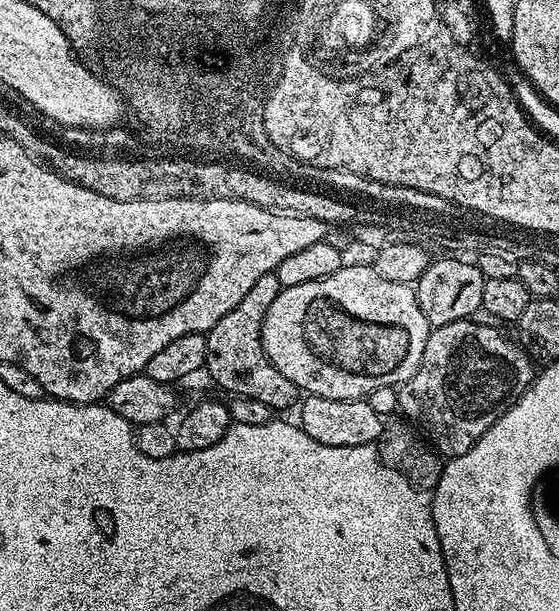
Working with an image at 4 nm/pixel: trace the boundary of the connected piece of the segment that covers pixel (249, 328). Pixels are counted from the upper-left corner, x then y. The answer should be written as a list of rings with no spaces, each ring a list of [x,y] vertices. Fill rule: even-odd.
[[[275,274],[260,276],[260,280],[256,280],[256,284],[252,284],[252,288],[248,288],[248,296],[244,296],[244,300],[240,300],[240,304],[236,304],[236,308],[232,308],[232,312],[228,312],[228,316],[220,316],[220,320],[216,320],[216,324],[211,330],[205,333],[208,356],[204,370],[205,373],[210,373],[211,380],[220,389],[231,390],[229,392],[231,395],[260,400],[260,404],[268,404],[271,411],[274,412],[288,409],[294,401],[295,405],[300,398],[298,386],[292,384],[292,380],[288,380],[288,376],[284,376],[270,363],[262,347],[262,325],[268,316],[268,308],[272,308],[272,300],[276,300],[276,296],[282,289],[284,288]]]

